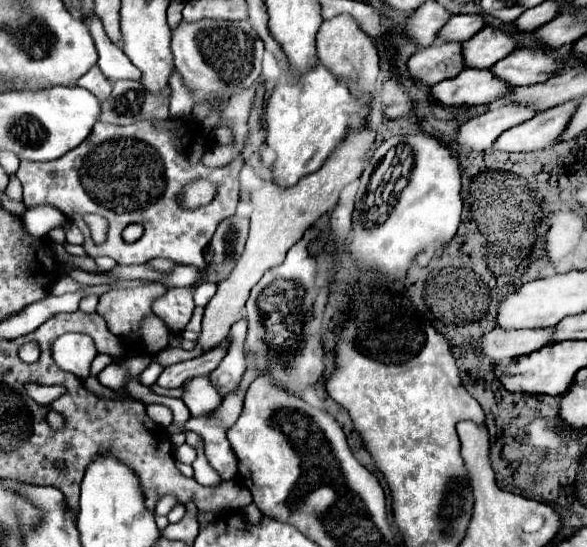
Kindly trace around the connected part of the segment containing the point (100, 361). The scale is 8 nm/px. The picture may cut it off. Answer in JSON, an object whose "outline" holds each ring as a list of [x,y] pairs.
{"outline":[[[98,353],[94,358],[91,367],[90,367],[90,375],[92,377],[96,377],[104,367],[106,367],[109,363],[111,363],[113,359],[108,355],[102,355],[102,353]]]}

